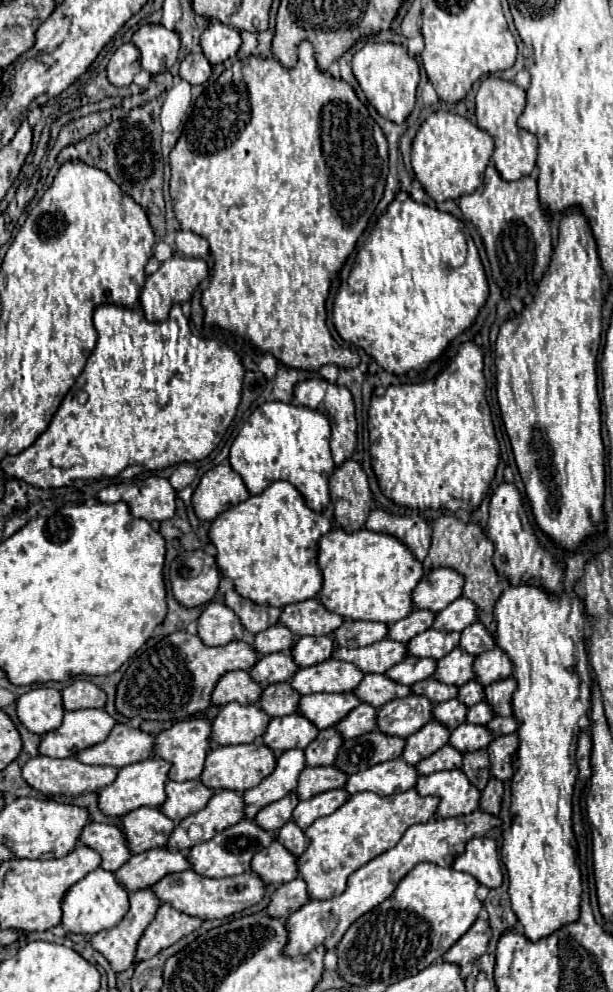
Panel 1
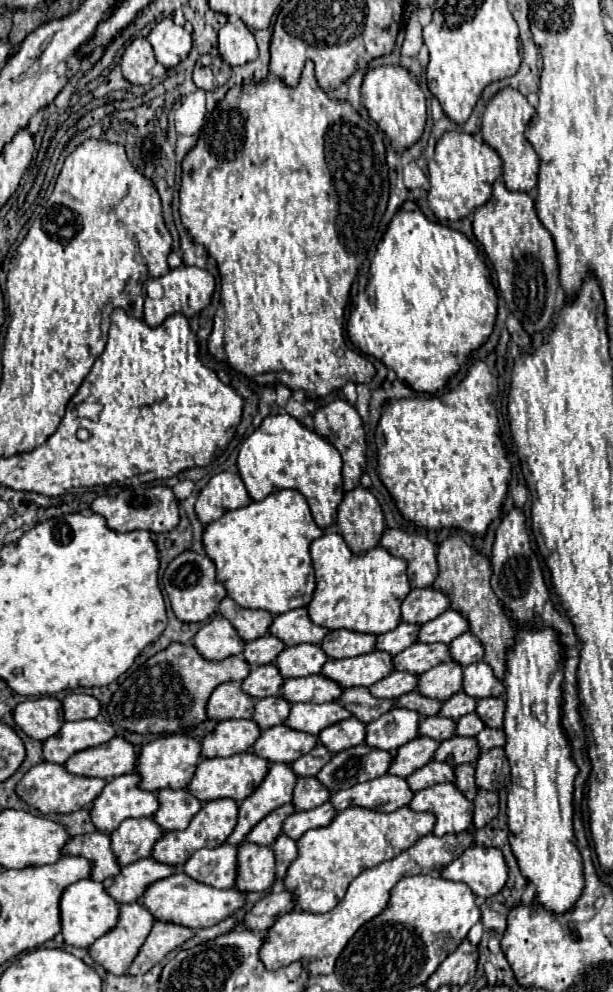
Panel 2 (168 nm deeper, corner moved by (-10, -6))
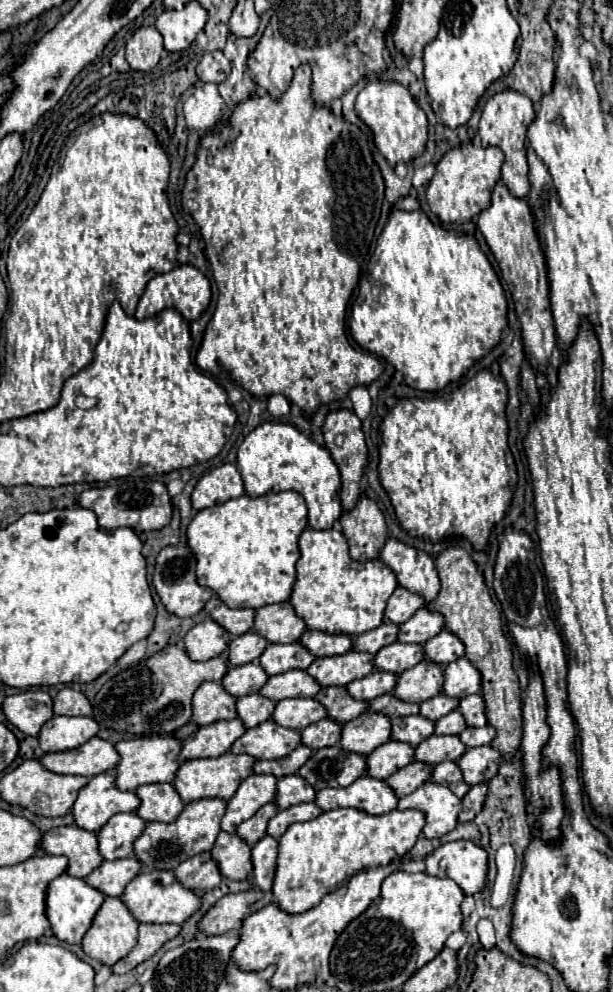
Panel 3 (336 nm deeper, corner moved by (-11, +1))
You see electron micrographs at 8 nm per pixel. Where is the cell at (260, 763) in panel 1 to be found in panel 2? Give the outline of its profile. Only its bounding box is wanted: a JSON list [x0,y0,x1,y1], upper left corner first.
[187,752,269,802]

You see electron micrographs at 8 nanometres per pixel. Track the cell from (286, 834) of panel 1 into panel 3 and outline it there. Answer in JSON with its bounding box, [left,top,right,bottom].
[252,835,278,891]

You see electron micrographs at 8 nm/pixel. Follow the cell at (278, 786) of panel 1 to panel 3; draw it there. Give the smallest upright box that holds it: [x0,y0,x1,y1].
[220,775,276,833]

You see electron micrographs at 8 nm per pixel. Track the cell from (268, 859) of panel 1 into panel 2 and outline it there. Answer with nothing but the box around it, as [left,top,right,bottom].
[237,842,275,892]

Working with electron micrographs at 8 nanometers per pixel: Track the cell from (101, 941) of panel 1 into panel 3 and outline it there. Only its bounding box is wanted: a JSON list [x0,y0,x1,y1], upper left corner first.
[82,897,138,967]

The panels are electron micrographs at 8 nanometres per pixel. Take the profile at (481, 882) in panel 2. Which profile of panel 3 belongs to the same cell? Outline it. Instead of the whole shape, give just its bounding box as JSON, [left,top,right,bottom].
[424,841,488,895]

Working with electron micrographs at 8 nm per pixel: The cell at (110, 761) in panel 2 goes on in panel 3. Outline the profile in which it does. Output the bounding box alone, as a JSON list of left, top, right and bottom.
[40,737,120,777]

